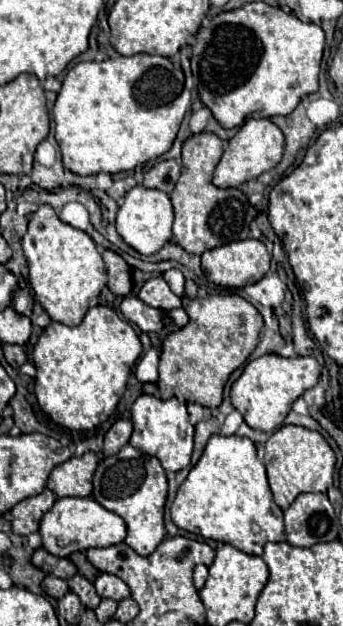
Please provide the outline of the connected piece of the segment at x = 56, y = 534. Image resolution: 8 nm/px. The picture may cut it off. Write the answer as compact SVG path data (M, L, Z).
M62 497L40 521L42 547L56 557L68 557L74 551L86 551L90 547L118 545L126 537L126 523L116 513L104 509L92 497Z

